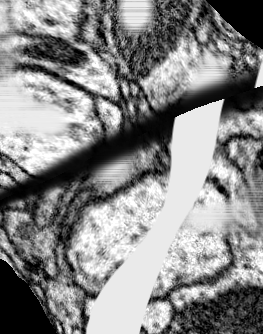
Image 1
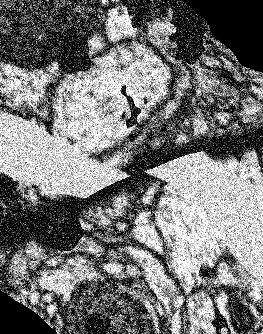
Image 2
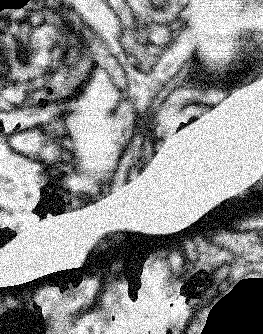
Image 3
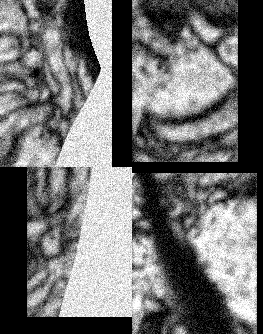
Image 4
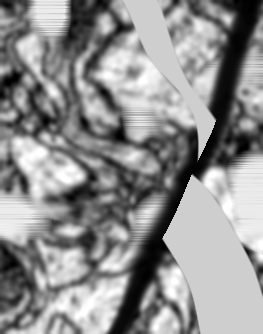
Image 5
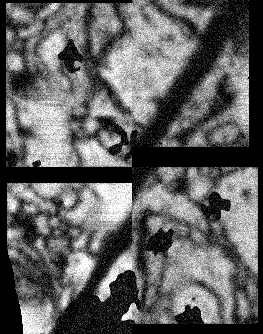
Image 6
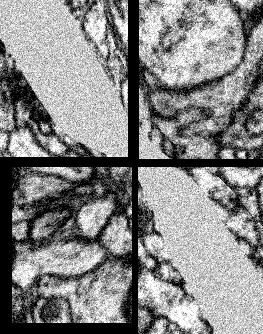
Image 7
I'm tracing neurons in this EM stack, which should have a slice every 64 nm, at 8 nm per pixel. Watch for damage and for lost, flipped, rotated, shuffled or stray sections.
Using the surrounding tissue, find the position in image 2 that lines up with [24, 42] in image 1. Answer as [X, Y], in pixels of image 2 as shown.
[206, 287]

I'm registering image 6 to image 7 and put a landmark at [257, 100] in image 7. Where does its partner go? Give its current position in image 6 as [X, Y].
[227, 108]

